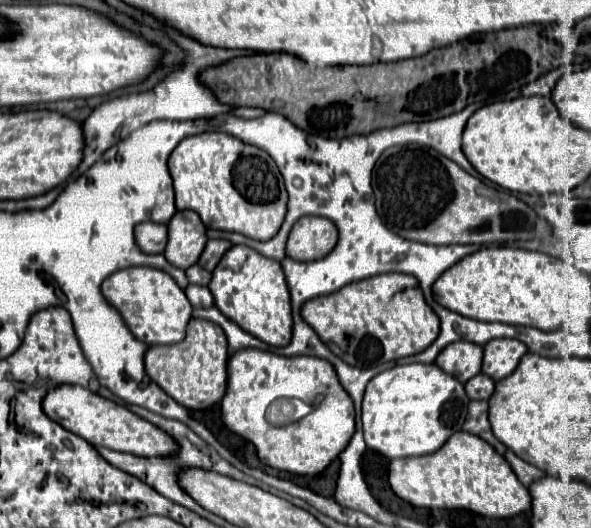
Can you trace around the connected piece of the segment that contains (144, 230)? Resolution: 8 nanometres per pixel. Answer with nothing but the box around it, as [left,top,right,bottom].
[134,222,168,254]

